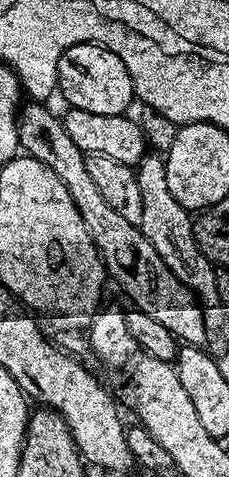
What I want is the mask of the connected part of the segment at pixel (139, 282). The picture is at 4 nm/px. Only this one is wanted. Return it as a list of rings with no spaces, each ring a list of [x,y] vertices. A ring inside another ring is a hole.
[[[33,101],[28,105],[22,106],[19,111],[17,137],[20,146],[23,148],[24,154],[29,155],[32,159],[43,161],[43,165],[47,165],[47,169],[51,169],[55,173],[55,177],[59,177],[59,181],[63,181],[63,185],[67,185],[67,193],[71,193],[71,201],[75,201],[75,205],[91,233],[93,244],[97,246],[97,252],[101,255],[101,261],[105,264],[106,272],[112,278],[113,275],[117,278],[118,285],[129,294],[129,299],[133,302],[130,304],[136,310],[155,317],[155,321],[159,321],[159,325],[167,325],[167,329],[171,329],[173,336],[182,344],[204,344],[207,320],[205,312],[199,306],[193,292],[174,277],[171,269],[167,269],[163,257],[159,257],[159,253],[155,253],[155,245],[151,245],[151,241],[147,241],[147,237],[142,233],[140,226],[127,221],[123,217],[119,217],[119,213],[115,213],[115,209],[111,209],[111,205],[107,205],[107,201],[103,201],[103,193],[99,193],[99,188],[95,186],[95,181],[91,181],[91,177],[87,174],[86,154],[83,151],[75,150],[71,137],[67,137],[67,129],[64,122],[58,116],[56,119],[45,108],[48,106],[42,105],[40,102]]]

